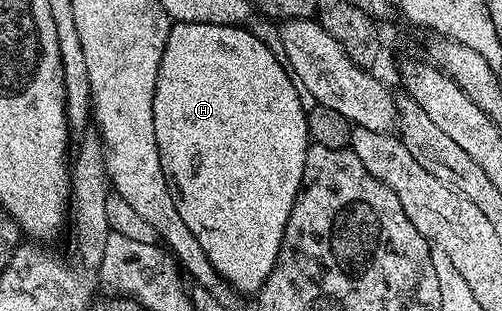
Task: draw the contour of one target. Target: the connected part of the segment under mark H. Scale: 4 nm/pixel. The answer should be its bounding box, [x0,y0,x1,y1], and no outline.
[152,22,310,293]

